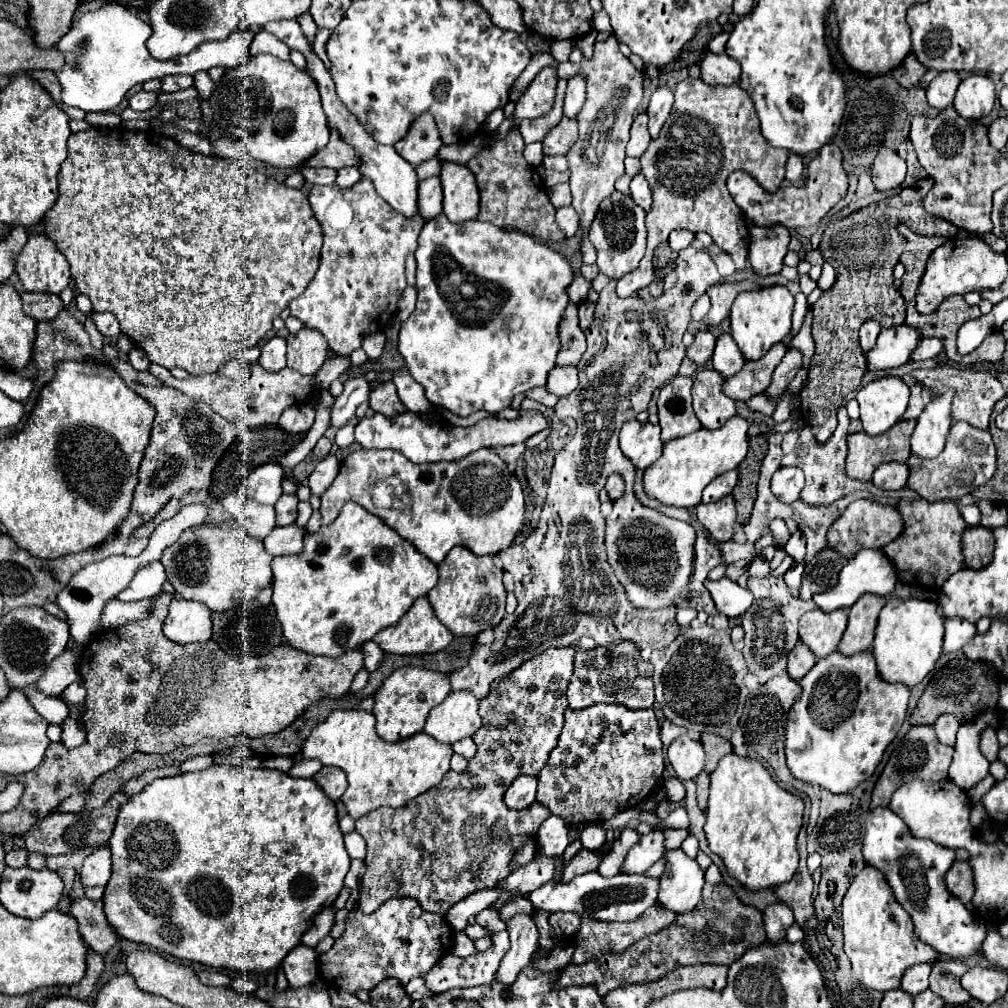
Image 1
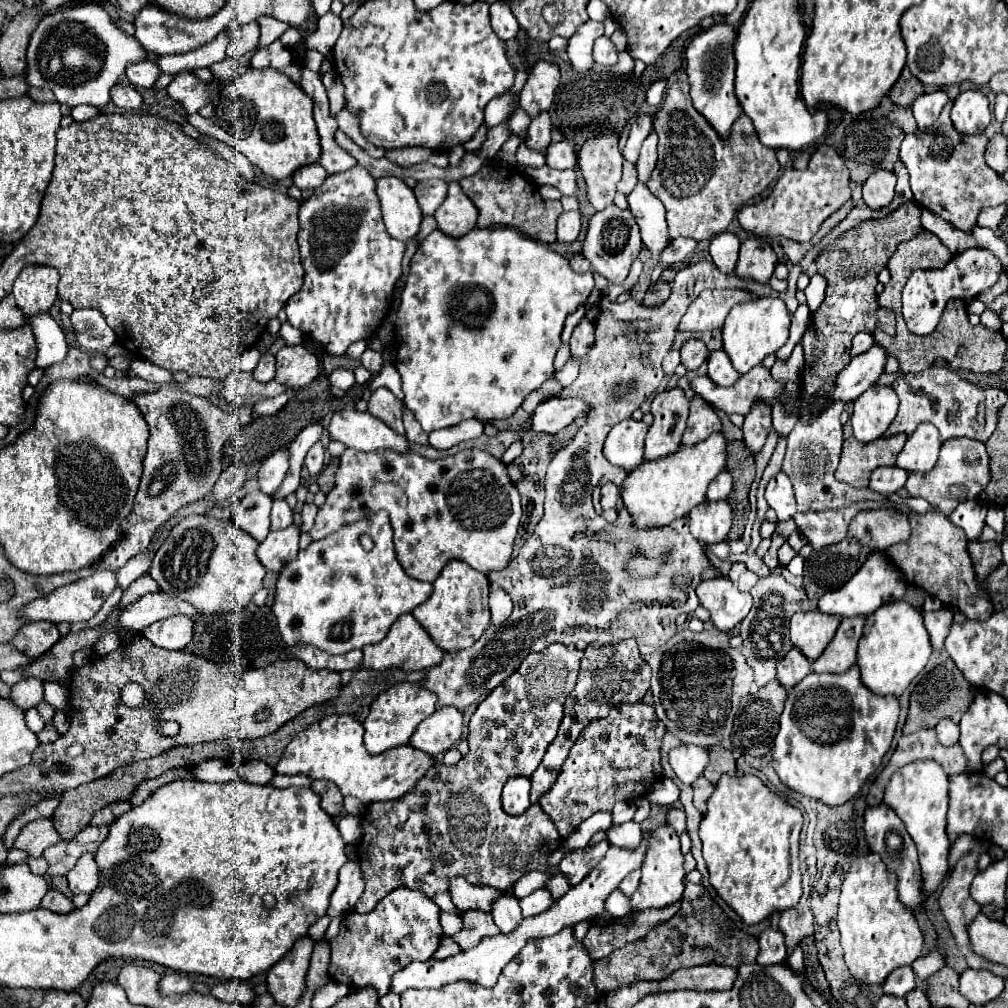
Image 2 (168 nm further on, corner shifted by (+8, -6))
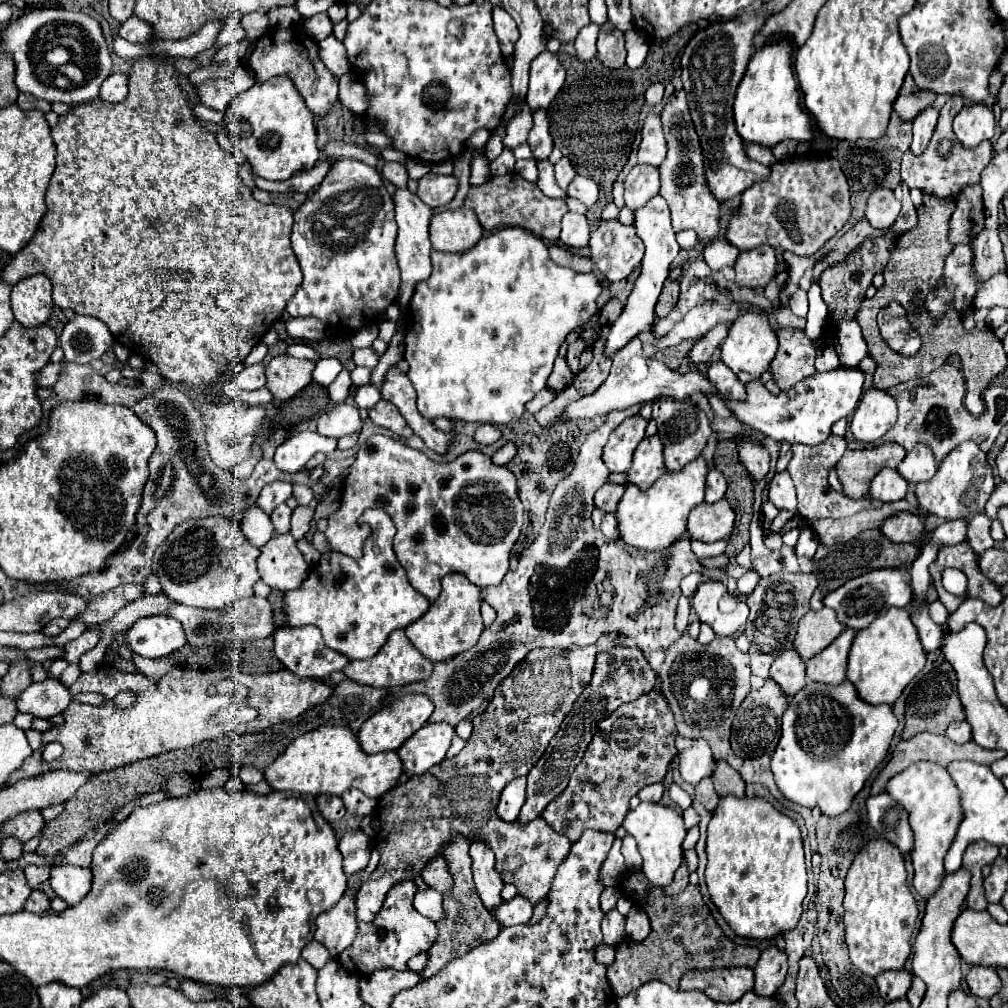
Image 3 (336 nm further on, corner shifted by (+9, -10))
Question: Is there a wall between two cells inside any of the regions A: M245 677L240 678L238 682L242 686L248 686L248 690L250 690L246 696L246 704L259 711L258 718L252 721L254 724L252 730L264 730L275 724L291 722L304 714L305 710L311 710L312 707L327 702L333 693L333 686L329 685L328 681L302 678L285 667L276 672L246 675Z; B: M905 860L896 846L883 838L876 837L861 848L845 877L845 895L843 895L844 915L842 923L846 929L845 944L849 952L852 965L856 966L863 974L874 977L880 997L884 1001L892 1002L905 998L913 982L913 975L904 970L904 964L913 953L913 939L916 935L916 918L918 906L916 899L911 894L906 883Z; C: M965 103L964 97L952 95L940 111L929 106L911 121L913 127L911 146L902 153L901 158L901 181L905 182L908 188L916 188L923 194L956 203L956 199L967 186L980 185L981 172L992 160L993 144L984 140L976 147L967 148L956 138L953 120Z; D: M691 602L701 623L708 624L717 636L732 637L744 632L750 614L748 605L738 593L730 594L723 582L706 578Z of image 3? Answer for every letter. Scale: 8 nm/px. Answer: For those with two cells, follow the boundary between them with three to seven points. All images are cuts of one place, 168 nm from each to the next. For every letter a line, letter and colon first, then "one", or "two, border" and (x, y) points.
A: one
B: two, border (903, 968), (885, 969), (874, 977)
C: two, border (939, 111), (931, 138), (925, 148), (919, 153), (914, 153), (911, 148)
D: one

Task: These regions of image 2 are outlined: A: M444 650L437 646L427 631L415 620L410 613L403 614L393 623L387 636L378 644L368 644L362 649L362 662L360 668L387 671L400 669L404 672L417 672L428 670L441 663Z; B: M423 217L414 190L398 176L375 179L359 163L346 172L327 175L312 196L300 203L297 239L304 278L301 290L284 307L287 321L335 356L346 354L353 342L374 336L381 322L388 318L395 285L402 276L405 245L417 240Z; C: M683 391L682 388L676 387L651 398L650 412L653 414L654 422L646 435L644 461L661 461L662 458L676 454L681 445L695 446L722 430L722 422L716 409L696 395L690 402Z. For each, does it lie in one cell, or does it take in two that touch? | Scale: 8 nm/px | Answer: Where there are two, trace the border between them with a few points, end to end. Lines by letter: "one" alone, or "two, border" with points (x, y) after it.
A: one
B: two, border (376, 179), (375, 192), (380, 202), (385, 230), (405, 244)
C: two, border (690, 402), (685, 427), (680, 439), (681, 444)

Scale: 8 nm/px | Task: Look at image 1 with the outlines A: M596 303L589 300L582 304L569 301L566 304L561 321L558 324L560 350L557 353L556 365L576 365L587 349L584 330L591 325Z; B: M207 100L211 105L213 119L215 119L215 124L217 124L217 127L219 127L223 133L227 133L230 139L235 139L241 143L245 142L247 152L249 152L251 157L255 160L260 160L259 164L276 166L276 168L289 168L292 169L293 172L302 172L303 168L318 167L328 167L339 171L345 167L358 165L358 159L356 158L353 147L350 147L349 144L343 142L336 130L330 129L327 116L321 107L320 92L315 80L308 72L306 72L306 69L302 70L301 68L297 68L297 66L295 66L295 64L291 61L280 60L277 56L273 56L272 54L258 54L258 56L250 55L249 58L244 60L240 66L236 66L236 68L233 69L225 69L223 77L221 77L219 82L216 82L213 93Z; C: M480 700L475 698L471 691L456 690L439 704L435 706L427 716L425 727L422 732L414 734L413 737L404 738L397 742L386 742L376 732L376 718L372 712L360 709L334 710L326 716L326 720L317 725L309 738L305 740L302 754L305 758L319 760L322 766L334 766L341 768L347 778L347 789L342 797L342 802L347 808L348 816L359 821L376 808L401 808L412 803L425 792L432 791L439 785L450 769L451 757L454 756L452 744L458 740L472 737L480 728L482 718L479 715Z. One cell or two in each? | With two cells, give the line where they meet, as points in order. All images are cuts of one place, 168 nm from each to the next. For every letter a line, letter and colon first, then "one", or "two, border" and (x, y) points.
A: two, border (578, 304), (578, 325), (583, 331)
B: two, border (330, 129), (328, 142), (313, 155), (299, 163), (293, 170)
C: two, border (422, 731), (437, 739), (451, 745)

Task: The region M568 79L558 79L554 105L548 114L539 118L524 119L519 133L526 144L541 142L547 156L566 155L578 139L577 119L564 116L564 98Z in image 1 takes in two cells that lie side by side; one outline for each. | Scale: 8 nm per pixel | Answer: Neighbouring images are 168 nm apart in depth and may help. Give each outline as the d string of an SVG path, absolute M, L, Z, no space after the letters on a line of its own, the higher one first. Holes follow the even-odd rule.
M558 79L556 84L556 94L554 105L548 114L539 118L524 119L519 124L519 133L526 144L542 142L549 132L549 129L555 127L564 116L564 98L568 79Z
M563 116L555 127L549 129L549 132L541 142L543 154L547 156L566 155L577 139L577 119Z

